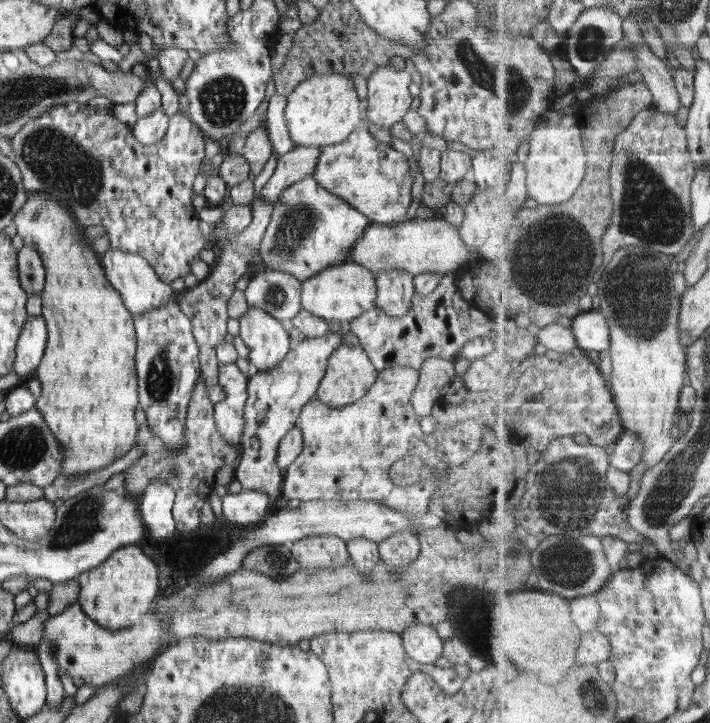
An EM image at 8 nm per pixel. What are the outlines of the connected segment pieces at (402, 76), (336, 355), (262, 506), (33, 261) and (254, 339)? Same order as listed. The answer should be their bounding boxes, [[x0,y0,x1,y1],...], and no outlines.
[[365,63,413,130],[315,343,379,407],[222,489,271,526],[17,245,46,295],[239,307,291,372]]

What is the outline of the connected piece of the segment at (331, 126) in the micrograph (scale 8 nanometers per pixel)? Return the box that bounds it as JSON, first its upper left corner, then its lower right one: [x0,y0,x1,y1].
[285,74,362,148]

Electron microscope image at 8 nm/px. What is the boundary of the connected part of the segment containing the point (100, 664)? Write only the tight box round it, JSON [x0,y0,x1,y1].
[42,602,168,697]

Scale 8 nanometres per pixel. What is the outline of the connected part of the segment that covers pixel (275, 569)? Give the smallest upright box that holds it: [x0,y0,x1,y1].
[242,544,300,581]

